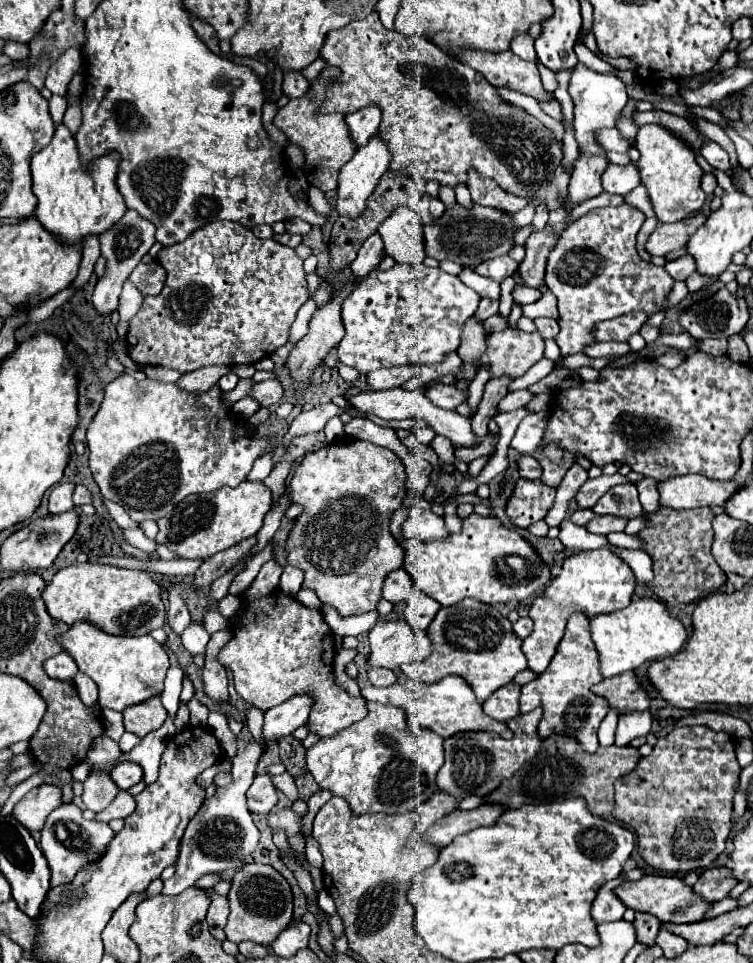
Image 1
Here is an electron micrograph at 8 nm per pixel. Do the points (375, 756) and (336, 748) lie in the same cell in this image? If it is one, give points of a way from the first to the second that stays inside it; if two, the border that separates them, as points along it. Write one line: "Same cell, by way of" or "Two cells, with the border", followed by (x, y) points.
Same cell, by way of (356, 740), (342, 744)

